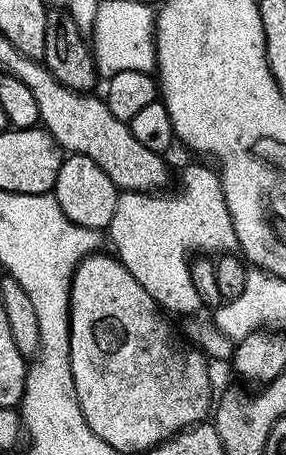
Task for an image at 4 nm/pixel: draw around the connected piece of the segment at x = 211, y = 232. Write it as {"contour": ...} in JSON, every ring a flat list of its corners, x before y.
{"contour":[[188,166,180,182,184,185,181,194,121,193,106,234,112,240,115,255,157,306,167,313,188,314,201,309,191,276,192,246,196,252,232,252,238,245,232,217,224,203,219,173,204,166]]}

